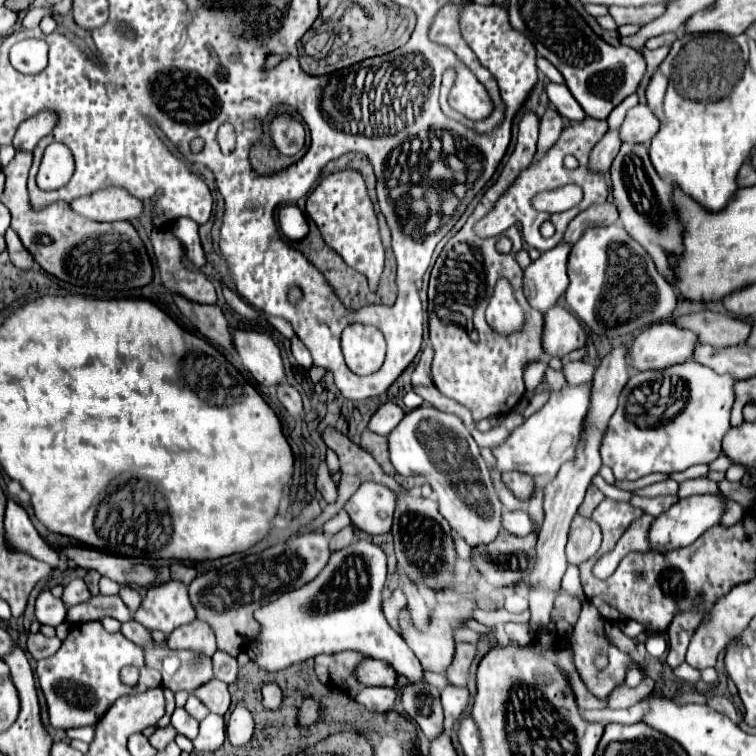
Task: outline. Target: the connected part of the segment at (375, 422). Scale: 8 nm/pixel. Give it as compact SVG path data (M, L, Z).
M384 403L372 415L368 429L378 435L388 435L402 421L402 417L404 417L404 411L396 403Z

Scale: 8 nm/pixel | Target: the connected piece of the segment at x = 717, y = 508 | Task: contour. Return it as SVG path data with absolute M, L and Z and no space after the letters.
M692 495L692 497L686 497L686 499L678 499L678 503L674 503L668 511L664 511L662 515L658 515L652 521L652 525L648 529L650 551L668 553L672 549L692 545L706 529L720 523L722 511L724 511L722 495Z

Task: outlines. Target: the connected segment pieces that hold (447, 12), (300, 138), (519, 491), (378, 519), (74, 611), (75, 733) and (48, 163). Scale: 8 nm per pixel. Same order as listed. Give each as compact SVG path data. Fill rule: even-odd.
M450 3L450 5L444 5L432 27L430 27L430 37L436 41L436 43L442 43L442 45L448 45L474 73L476 77L482 81L482 85L488 89L488 85L494 85L496 79L492 77L492 73L488 69L484 69L478 61L478 57L472 53L472 49L466 45L466 41L462 39L462 33L460 33L460 5L456 3Z
M290 113L274 115L270 121L270 137L282 155L296 155L304 147L304 125Z
M504 473L502 475L502 483L524 503L530 501L534 489L536 489L536 483L532 477L524 475L524 473Z
M362 483L358 491L346 501L352 523L368 535L386 535L392 527L392 513L398 495L380 483Z
M96 595L90 597L84 603L78 603L74 607L68 609L68 623L84 623L84 621L96 621L102 617L114 617L120 623L126 623L132 619L130 609L124 605L124 601L120 599L120 595L112 595L112 597L104 597L104 595Z
M76 727L76 729L68 729L66 735L70 739L78 739L78 741L86 741L90 743L94 739L94 727Z
M50 143L44 151L38 171L38 183L42 189L58 189L70 181L74 173L74 159L64 143Z

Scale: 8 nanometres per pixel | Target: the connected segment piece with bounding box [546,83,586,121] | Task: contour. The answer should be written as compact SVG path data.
M550 83L550 85L546 87L546 93L548 93L550 101L556 105L556 109L558 109L560 115L568 117L570 121L582 121L582 119L586 117L584 109L574 101L574 97L572 97L572 93L568 91L566 85Z

